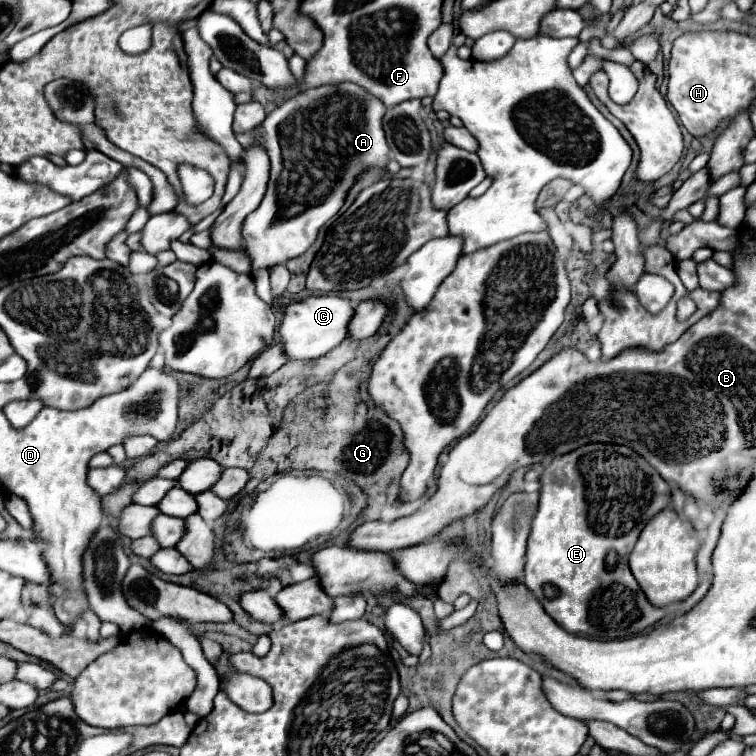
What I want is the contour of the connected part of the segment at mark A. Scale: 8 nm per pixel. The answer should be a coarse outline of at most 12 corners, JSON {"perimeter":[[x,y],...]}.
{"perimeter":[[344,82],[256,128],[268,194],[242,228],[252,274],[304,254],[356,176],[386,166],[380,100]]}

